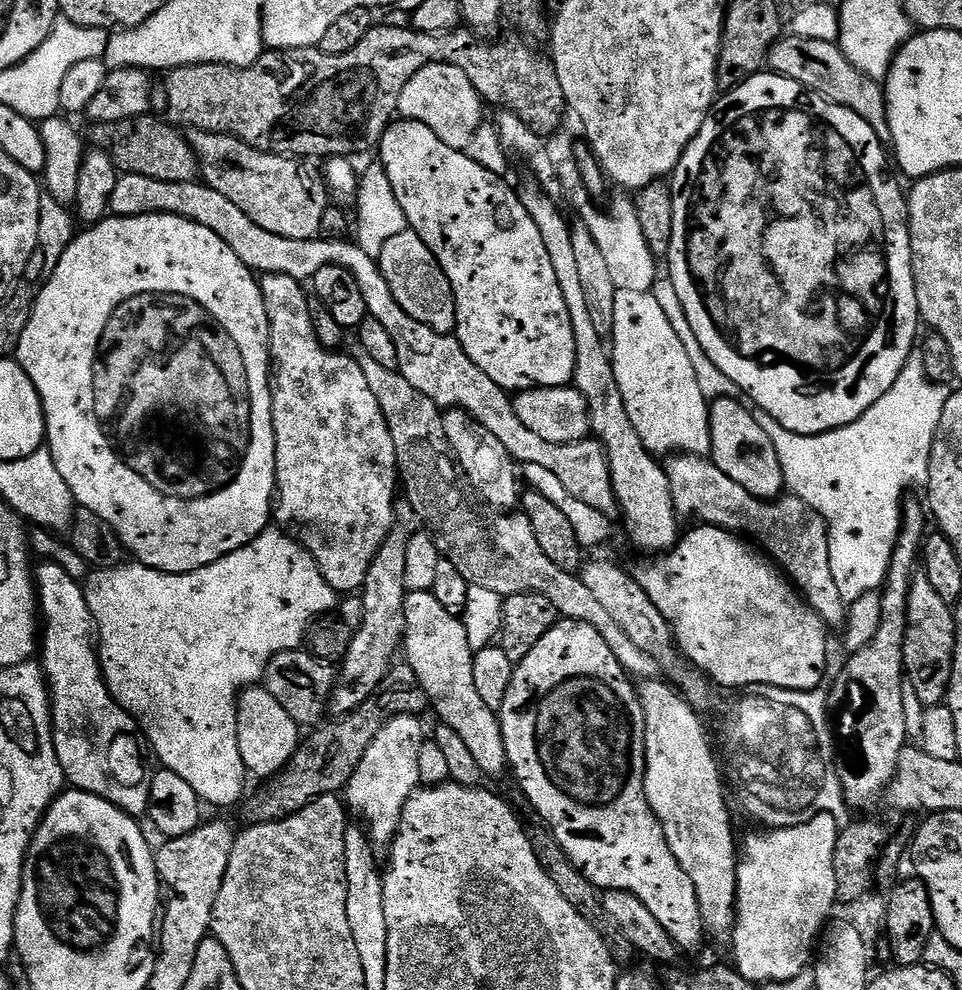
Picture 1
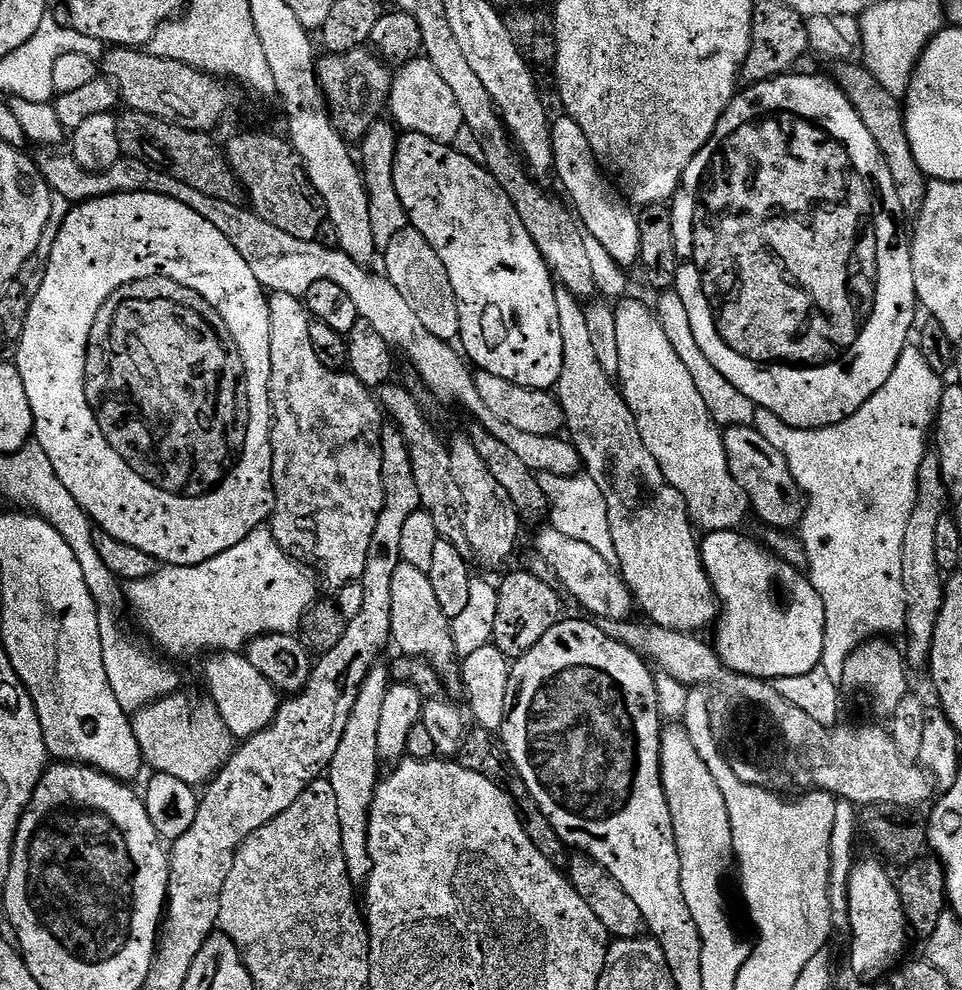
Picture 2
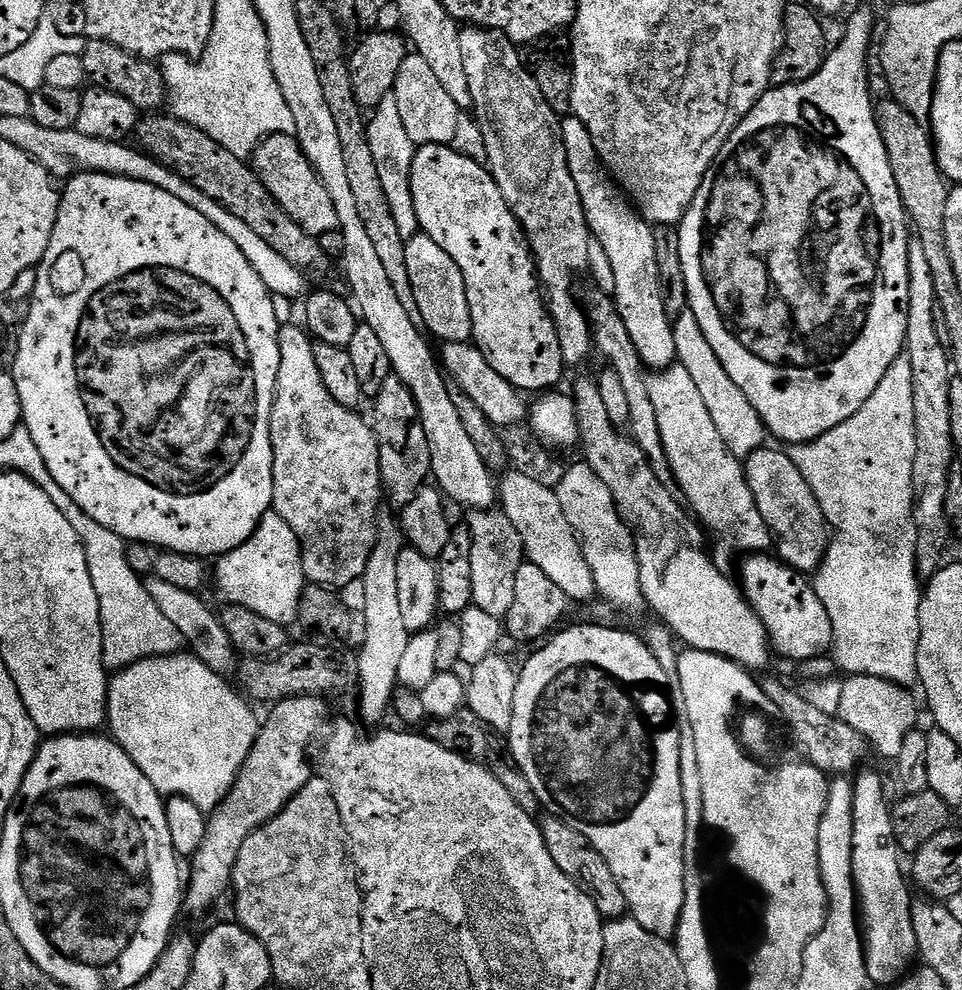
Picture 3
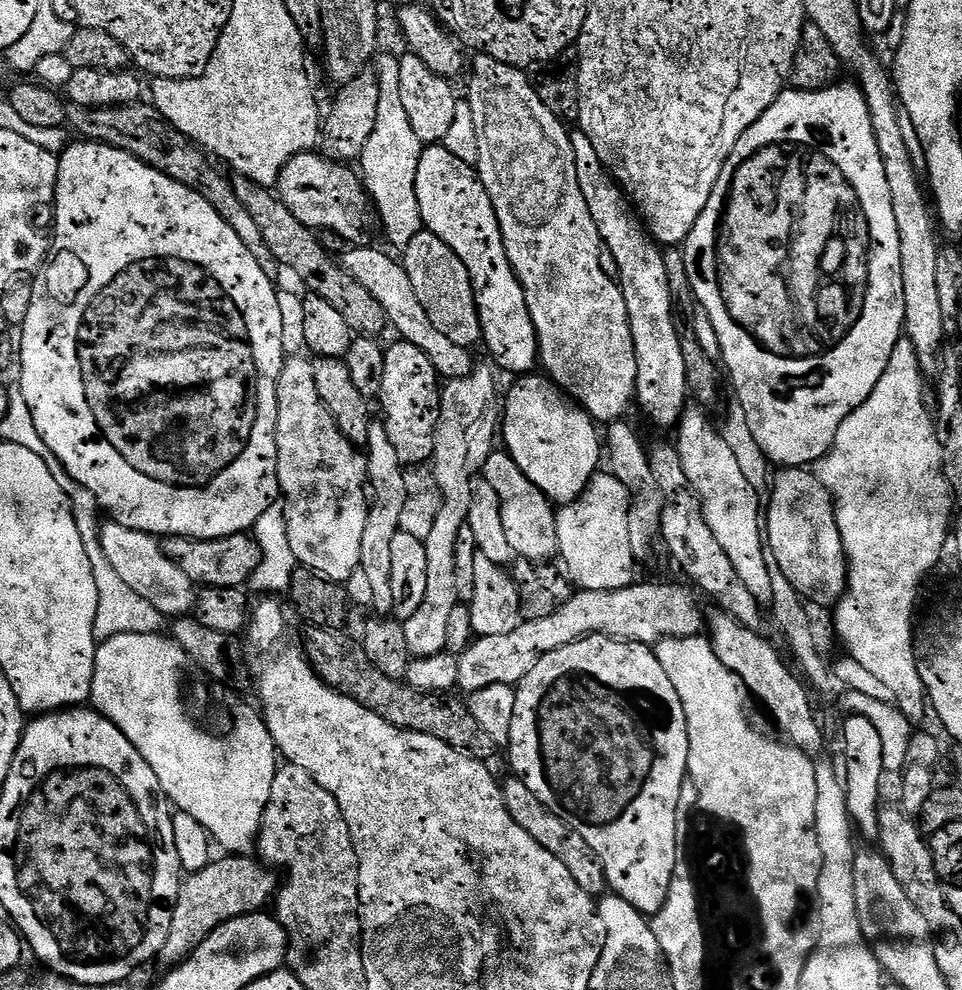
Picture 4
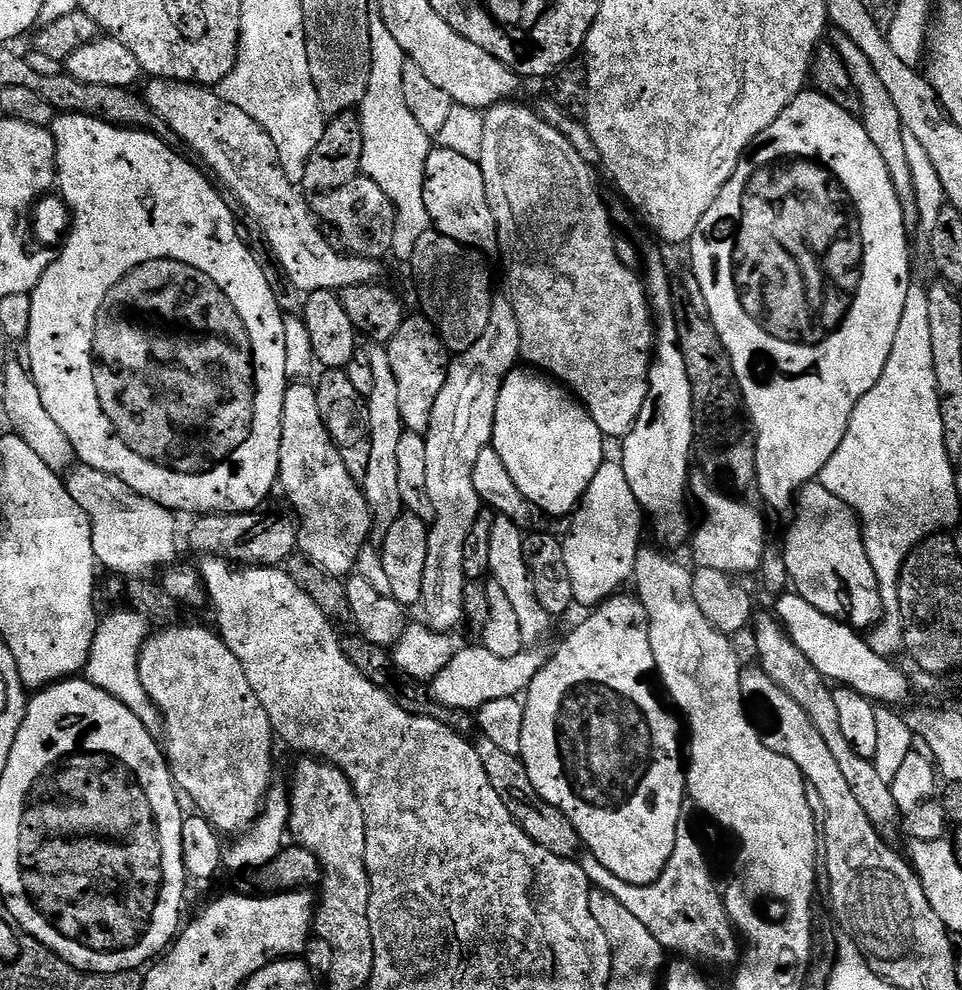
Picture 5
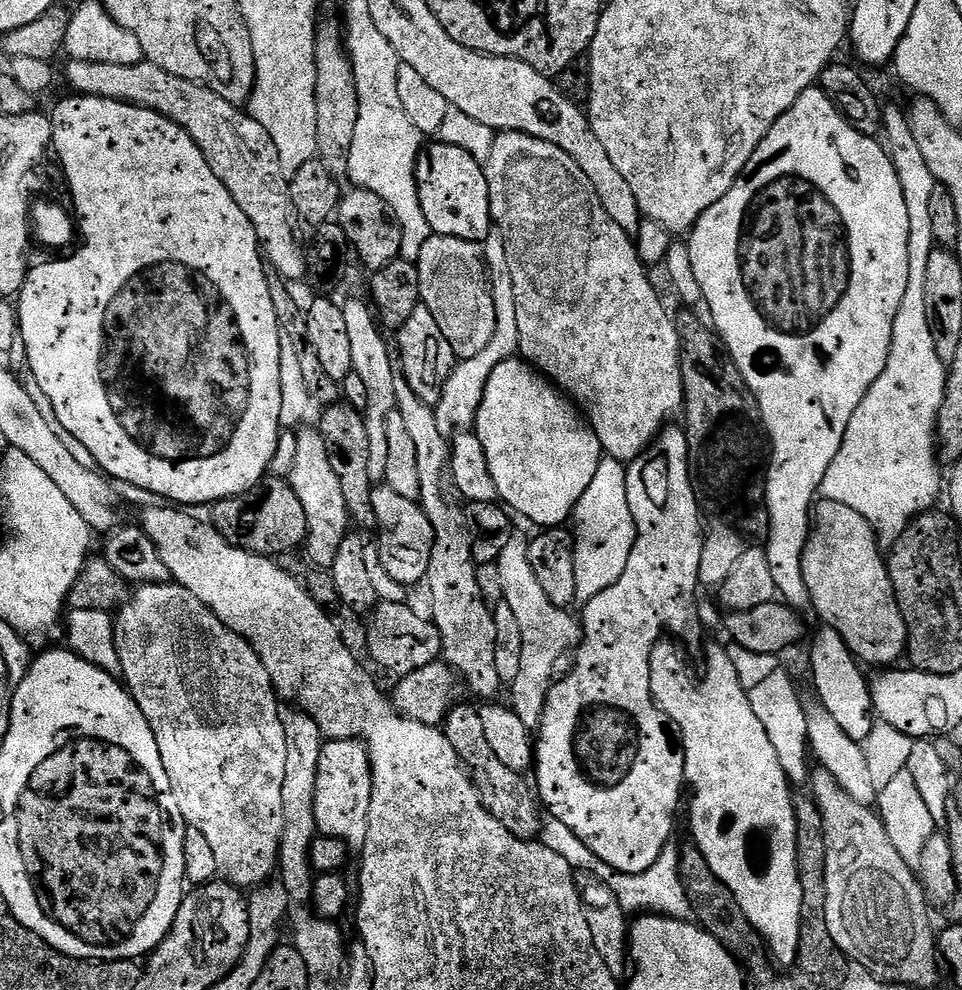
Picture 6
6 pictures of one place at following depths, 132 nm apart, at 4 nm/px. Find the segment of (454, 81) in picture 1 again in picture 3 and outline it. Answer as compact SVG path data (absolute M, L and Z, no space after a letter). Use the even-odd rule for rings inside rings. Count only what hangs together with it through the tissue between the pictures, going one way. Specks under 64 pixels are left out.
M410 54L402 62L402 70L398 70L396 86L390 93L391 99L396 99L394 115L402 118L402 126L406 134L410 134L413 144L446 144L451 145L454 134L458 130L458 118L462 109L446 94L442 82L434 70L426 63L426 58Z

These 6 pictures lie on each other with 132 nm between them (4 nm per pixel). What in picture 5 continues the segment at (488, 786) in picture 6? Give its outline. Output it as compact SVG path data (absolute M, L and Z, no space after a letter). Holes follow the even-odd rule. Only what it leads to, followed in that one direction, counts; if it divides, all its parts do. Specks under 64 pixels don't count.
M483 735L475 741L475 745L478 758L482 758L482 766L486 766L486 778L490 778L490 786L494 786L498 798L502 798L502 806L506 806L506 810L510 810L510 818L514 818L514 822L518 822L521 830L535 844L550 850L550 854L575 857L582 848L580 836L566 818L566 814L562 814L557 808L550 806L550 802L546 802L542 798L542 794L538 794L538 790L534 790L534 786L530 782L530 774L526 774L523 760L514 754L506 754L506 750L501 750L497 744L490 742L490 738Z

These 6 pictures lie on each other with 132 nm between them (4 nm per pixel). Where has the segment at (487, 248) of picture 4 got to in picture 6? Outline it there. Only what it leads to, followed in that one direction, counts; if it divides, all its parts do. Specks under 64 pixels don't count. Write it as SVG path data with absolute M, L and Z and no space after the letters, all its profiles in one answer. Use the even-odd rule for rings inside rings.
M439 142L423 149L416 159L416 185L422 202L422 214L437 236L453 236L482 242L493 231L490 214L490 190L481 161L470 158L458 146Z

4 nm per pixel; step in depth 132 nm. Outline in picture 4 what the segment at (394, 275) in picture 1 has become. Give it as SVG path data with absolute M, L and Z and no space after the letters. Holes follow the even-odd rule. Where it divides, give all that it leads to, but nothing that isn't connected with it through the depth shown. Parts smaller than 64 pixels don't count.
M421 230L410 238L410 242L402 249L402 263L406 274L410 274L410 284L414 286L414 294L418 294L418 302L426 310L426 318L434 322L435 328L450 338L450 342L458 342L458 346L471 349L472 344L479 345L480 319L476 305L476 291L472 285L472 275L466 270L462 258L442 242L433 232Z

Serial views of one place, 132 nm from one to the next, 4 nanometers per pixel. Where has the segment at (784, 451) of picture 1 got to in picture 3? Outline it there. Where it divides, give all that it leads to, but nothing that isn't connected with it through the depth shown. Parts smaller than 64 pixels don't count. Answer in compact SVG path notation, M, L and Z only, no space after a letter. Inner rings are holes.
M902 354L892 363L890 370L878 382L878 390L870 394L858 414L851 416L846 422L834 426L826 434L806 444L794 444L787 449L788 456L798 466L802 478L810 486L814 498L818 498L818 506L822 506L822 514L828 519L832 533L828 541L828 549L824 552L824 561L814 573L814 587L818 598L822 598L822 606L826 606L826 614L830 614L831 646L829 653L835 669L844 672L843 675L863 675L881 677L904 687L911 687L919 681L917 674L918 644L921 642L921 598L923 587L921 577L916 571L916 518L914 515L914 454L916 453L916 427L914 426L914 370L910 366L910 358Z

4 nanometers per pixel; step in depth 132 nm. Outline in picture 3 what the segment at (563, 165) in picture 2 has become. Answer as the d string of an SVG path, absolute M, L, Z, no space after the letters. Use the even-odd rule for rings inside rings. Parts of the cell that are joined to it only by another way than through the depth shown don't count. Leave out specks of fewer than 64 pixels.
M568 114L560 121L562 146L566 146L566 162L570 162L570 178L578 186L582 210L593 240L601 243L611 269L614 270L616 309L630 330L630 342L638 350L640 360L649 369L663 370L677 363L673 321L664 305L664 287L658 274L658 253L654 250L653 225L634 207L631 199L612 178L594 150L594 138L577 116Z

